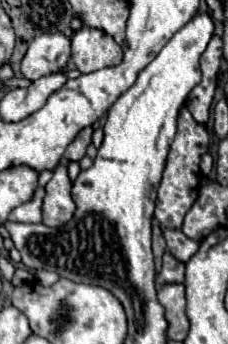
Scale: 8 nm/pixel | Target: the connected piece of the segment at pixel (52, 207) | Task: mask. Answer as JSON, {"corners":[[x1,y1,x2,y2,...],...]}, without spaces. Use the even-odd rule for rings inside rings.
{"corners":[[65,164,57,166,45,190,47,194,43,198,43,224,61,226,69,222,75,214,75,202,71,198,71,180,67,176]]}

